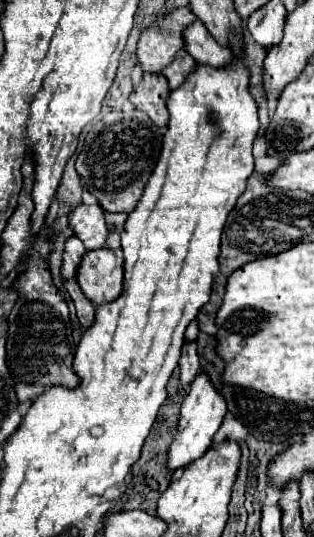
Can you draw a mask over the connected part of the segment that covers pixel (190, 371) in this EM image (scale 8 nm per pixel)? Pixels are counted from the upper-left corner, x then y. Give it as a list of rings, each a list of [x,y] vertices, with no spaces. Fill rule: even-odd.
[[[196,342],[186,344],[182,348],[182,358],[180,358],[180,384],[190,386],[198,374],[198,368],[200,368],[200,360],[196,352]]]

